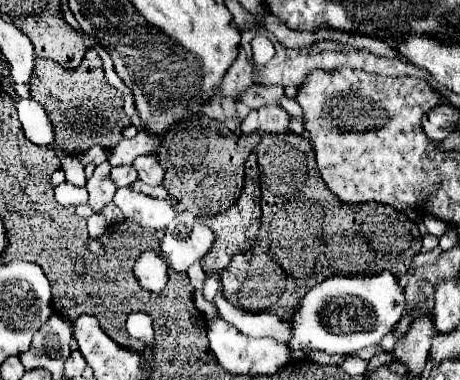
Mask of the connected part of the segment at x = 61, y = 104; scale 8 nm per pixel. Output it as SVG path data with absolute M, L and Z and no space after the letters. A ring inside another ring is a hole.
M89 49L81 65L73 71L51 63L37 65L29 87L31 97L49 113L55 127L55 141L65 153L83 153L91 145L113 149L121 141L121 131L127 127L129 117L123 111L123 97L117 93L117 89L113 89L113 85L109 85L103 61L95 49Z

